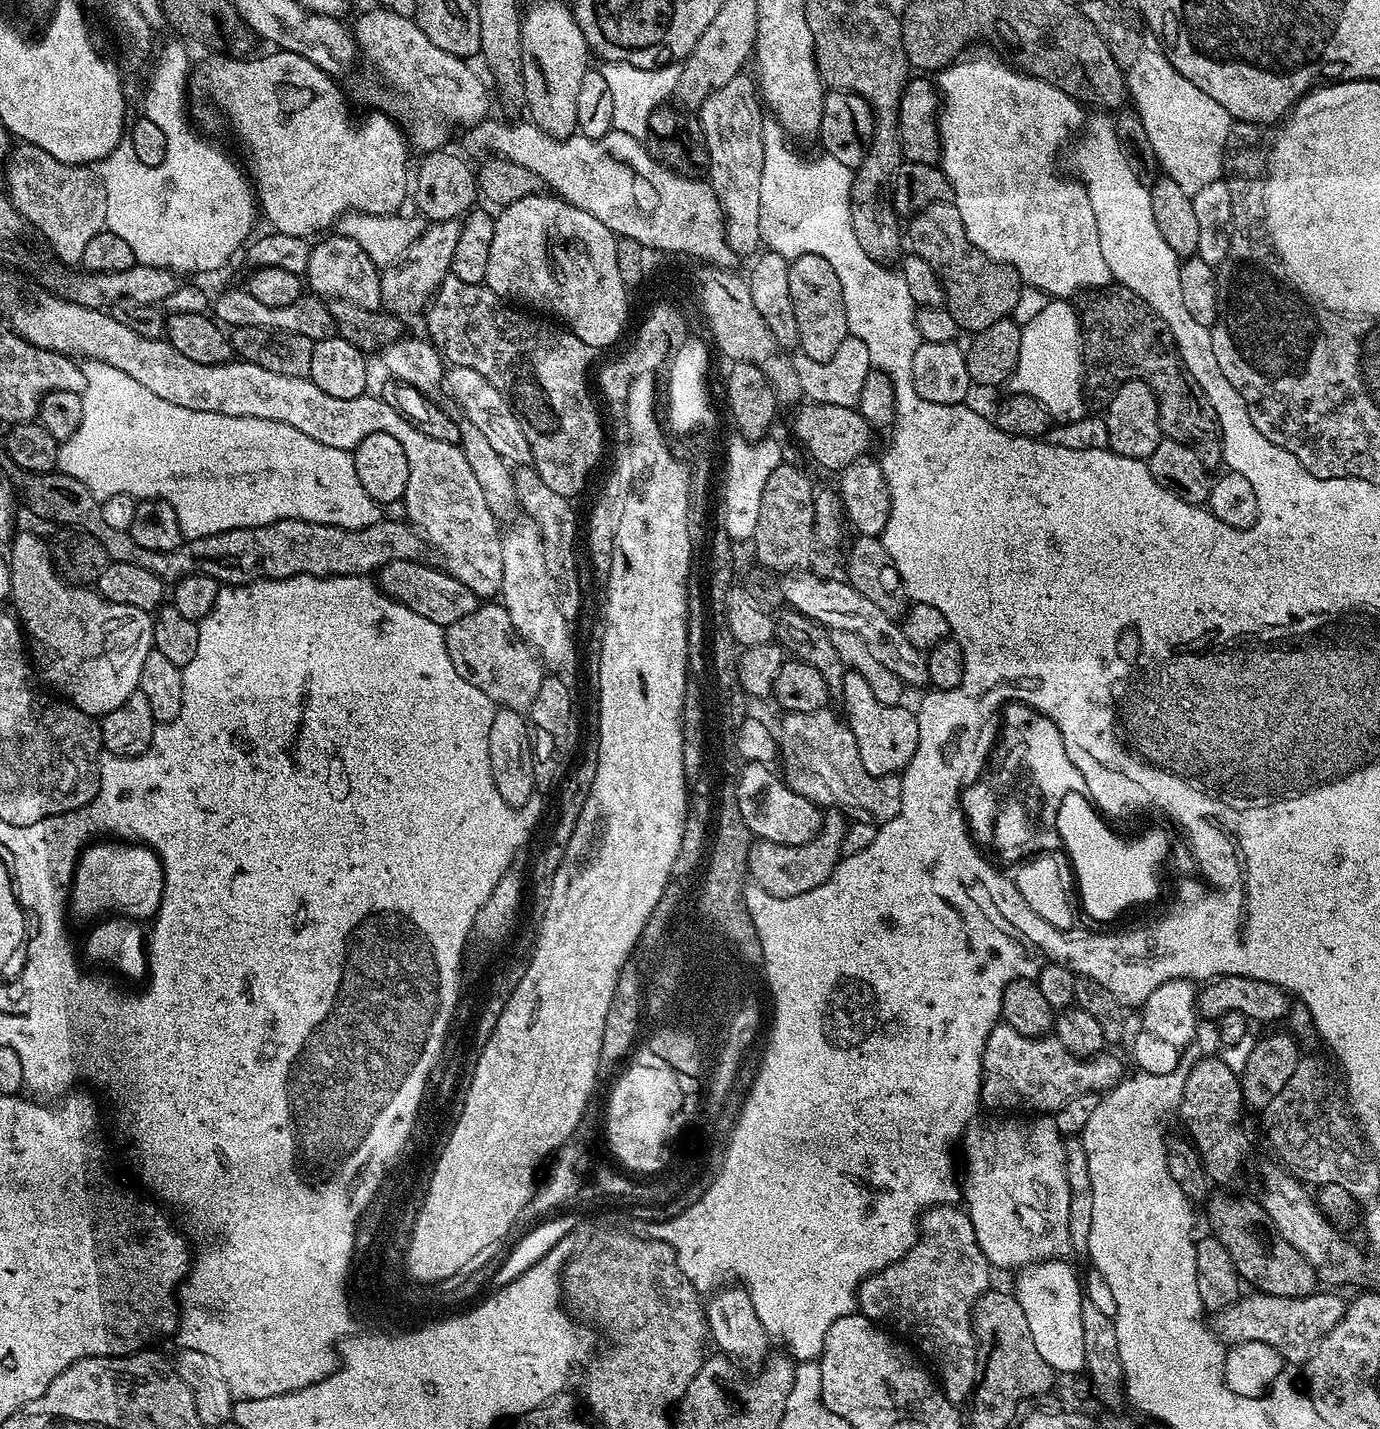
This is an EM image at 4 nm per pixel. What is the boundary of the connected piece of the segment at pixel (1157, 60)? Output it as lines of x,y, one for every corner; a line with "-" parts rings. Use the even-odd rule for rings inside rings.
1160,50
1140,52
1134,66
1126,70
1126,79
1131,103
1136,103
1134,112
1145,127
1163,175
1178,182
1178,186
1190,194
1221,179
1226,134
1234,123
1225,108
1218,106
1214,98
1202,94
1190,78
1182,78

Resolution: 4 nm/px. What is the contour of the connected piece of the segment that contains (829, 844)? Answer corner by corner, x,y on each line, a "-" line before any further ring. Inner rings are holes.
844,818
840,821
825,819
820,825
820,833
810,842
798,846
753,839
746,869
751,883
757,884
774,898
794,898
798,889
804,892
814,890
814,886
822,886
842,859
842,838
846,838
848,825
849,821
-
792,876
798,876
799,885

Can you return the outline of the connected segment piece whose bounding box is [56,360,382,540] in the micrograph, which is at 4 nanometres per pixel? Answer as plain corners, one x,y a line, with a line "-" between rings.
92,360
92,372
82,393
81,424
59,445
56,468
82,482
99,501
114,494
130,494
137,501
165,500
178,514
184,540
206,538
226,530
266,526
275,520
305,520
339,528
365,528
382,519
381,505
362,490
354,470
352,452
346,448
322,446
302,430
266,418
238,418
186,410
150,394
146,386
134,382
130,374

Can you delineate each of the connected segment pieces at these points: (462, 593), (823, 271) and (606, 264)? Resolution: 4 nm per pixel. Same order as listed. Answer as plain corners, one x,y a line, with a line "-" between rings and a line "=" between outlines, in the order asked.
399,560
398,562
386,562
378,570
378,587
386,593
390,599
398,601
402,606
414,610
414,614
422,614
422,618
430,618
430,622
447,626
458,622
458,618
464,618
466,614
474,614
478,606
478,598
472,590
462,586
458,578
454,578
449,572
439,566
424,564
420,560
=
802,254
788,265
790,270
790,302
794,302
794,318
798,322
798,348
814,362
834,358
838,346
850,335
846,322
846,302
842,302
842,282
834,274
834,266
822,254
=
555,194
544,195
518,198
518,202
507,205
501,211
504,213
495,217
494,240
490,242
490,258
486,262
484,283
491,292
509,301
519,302
521,305
533,304
536,308
549,308
553,312
551,315
563,327
586,342
588,349
608,348
623,334
624,323
628,320
630,292
618,275
618,237
609,228
602,226
602,222
598,222
594,214
578,210

